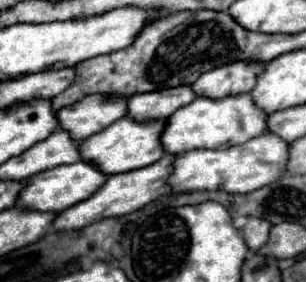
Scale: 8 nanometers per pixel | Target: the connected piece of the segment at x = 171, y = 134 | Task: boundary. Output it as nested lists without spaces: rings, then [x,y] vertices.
[[[235,94],[217,100],[199,96],[187,108],[179,108],[179,112],[169,116],[169,124],[163,132],[163,146],[165,152],[173,154],[195,148],[231,148],[265,134],[269,130],[267,118],[269,114],[253,102],[251,94]]]

